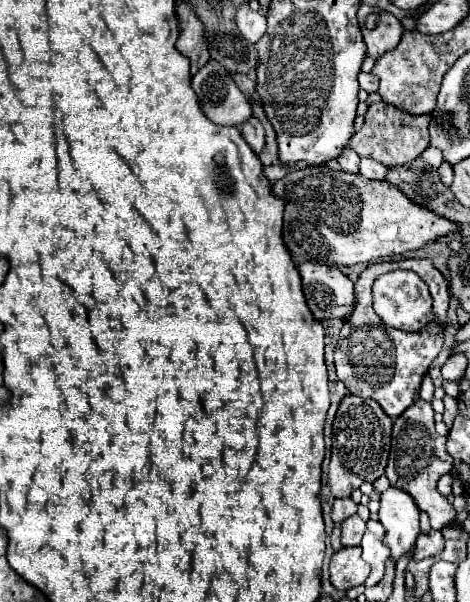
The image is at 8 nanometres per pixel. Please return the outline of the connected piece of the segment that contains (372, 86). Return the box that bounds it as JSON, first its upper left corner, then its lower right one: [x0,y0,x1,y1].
[358,73,378,93]

